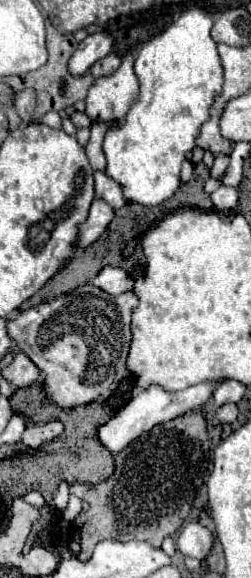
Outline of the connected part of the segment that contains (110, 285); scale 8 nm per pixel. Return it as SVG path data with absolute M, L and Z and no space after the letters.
M104 267L94 279L92 279L94 287L100 287L102 291L110 293L110 295L120 295L124 291L130 291L134 281L128 277L128 273L120 267Z

